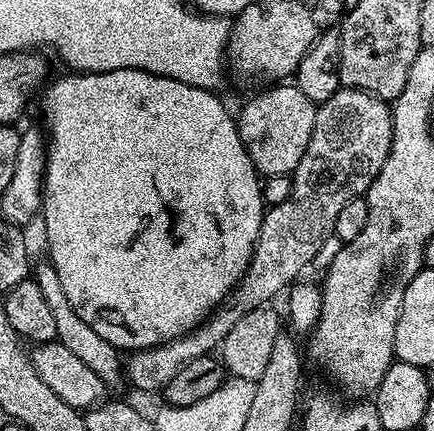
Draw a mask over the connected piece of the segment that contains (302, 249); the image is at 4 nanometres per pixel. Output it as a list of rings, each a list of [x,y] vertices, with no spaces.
[[[342,87],[327,100],[320,104],[315,117],[315,129],[311,129],[311,141],[307,141],[307,153],[303,153],[303,161],[293,170],[291,193],[287,201],[269,207],[265,212],[259,237],[253,243],[253,256],[249,268],[245,270],[236,287],[225,296],[217,310],[204,323],[189,332],[157,347],[148,347],[142,351],[134,351],[127,359],[127,379],[130,379],[141,391],[160,392],[183,369],[199,357],[216,352],[221,342],[235,329],[235,324],[244,315],[251,313],[257,307],[272,304],[277,294],[288,292],[294,283],[302,278],[301,275],[309,267],[309,262],[317,255],[317,250],[331,239],[335,229],[335,220],[339,218],[343,205],[352,199],[360,199],[368,192],[375,181],[379,169],[383,169],[383,161],[387,161],[387,153],[391,153],[393,144],[393,113],[390,104],[379,99],[369,91],[357,91],[353,87]]]

